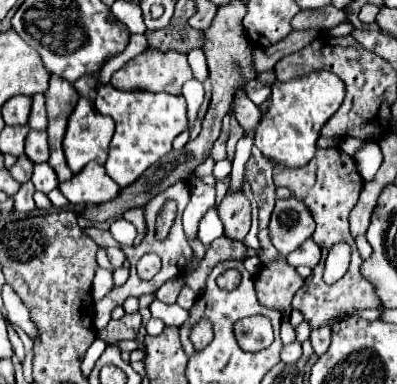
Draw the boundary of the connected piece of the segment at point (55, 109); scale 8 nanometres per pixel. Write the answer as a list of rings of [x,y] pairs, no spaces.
[[[52,75],[50,87],[46,91],[46,107],[48,107],[48,145],[50,145],[50,159],[48,163],[58,173],[58,181],[68,181],[72,177],[72,171],[66,165],[66,157],[62,151],[62,139],[68,125],[68,117],[74,111],[78,103],[76,89],[62,77]]]

